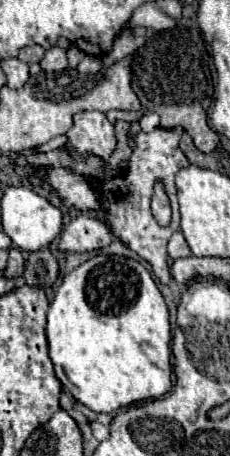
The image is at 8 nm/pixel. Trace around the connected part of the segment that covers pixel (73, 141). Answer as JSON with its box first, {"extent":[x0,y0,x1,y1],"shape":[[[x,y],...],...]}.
{"extent":[64,111,116,161],"shape":[[[100,111],[76,113],[66,137],[64,149],[78,161],[86,161],[92,155],[108,159],[116,149],[114,125]]]}

